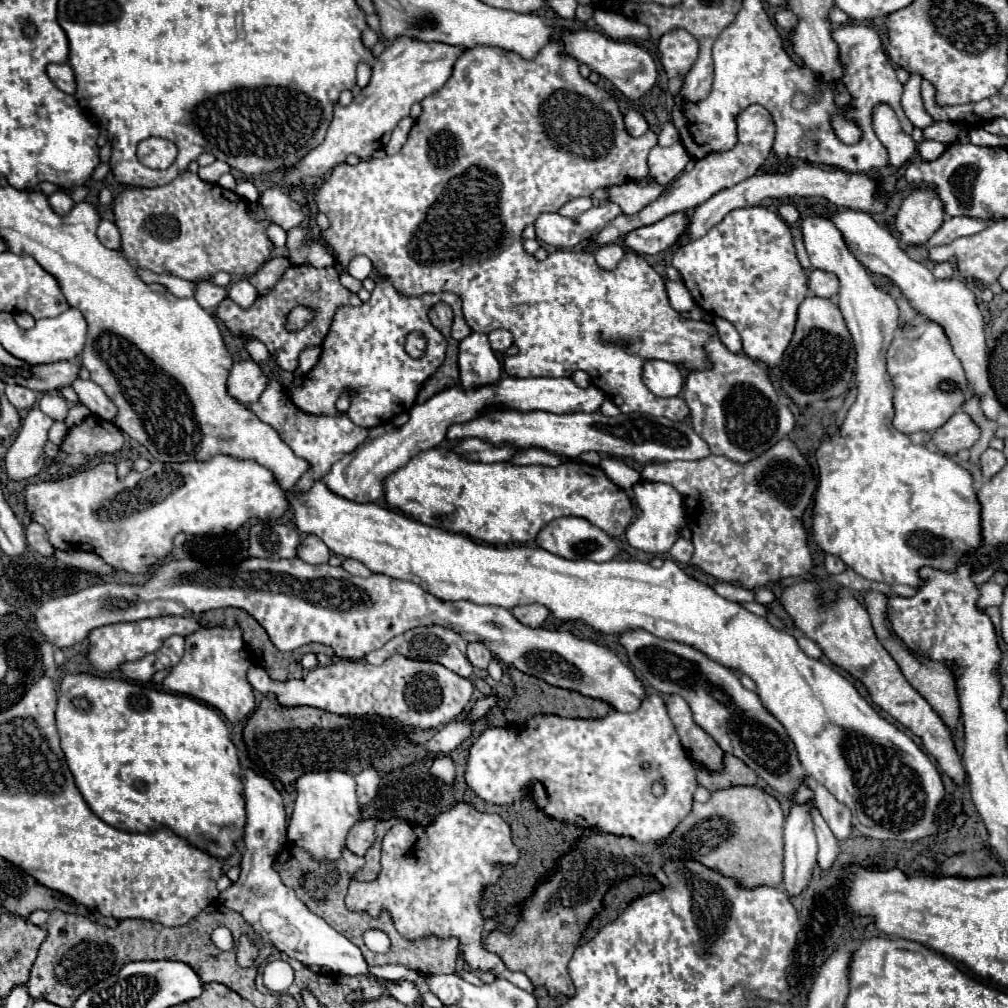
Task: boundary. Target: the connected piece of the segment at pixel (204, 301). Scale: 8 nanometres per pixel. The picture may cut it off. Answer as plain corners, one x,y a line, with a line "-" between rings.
211,278
195,280
195,300
197,300
205,310
213,310
223,298
227,298
227,290
215,286

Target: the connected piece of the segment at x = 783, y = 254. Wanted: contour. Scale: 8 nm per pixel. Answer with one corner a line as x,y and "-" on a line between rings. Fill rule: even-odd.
763,206
733,210
719,224
715,224
703,238
683,248
677,248
671,264
683,276
683,282
699,308
735,324
743,340
743,352
749,358
761,360
767,366
777,366
781,362
783,352
795,330
797,308
801,300
807,296
807,274
803,272
795,256
791,230
779,218
779,214

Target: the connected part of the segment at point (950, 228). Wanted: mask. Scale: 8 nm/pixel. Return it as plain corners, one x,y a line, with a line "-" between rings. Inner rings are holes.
969,216
947,218
943,222
943,226
933,234
933,238
929,238
927,244
923,244
923,248
933,248
933,246
939,246
939,244
949,244
955,238
977,234
977,232
985,230
991,222
995,222
995,220
973,220

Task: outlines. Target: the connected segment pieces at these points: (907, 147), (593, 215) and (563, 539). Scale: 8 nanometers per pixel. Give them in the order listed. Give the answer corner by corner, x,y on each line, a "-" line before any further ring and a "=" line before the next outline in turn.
889,105
875,106
873,114
873,128
877,138
883,142
889,154
889,164
902,166
910,161
917,148
916,142
909,134
905,134
898,124
896,114
=
601,202
591,210
583,212
577,218
565,218
557,212
543,212
535,220
535,234
539,242
557,246
557,248
573,248
579,242
589,240
597,234
607,222
617,218
621,208
615,202
=
565,516
565,518
555,518
551,520
535,538
537,546
545,548
547,552
553,552
561,558
567,560
593,560
593,562
609,562
615,556
621,554
621,542
609,534
605,534
601,528
591,524
585,518
577,516

